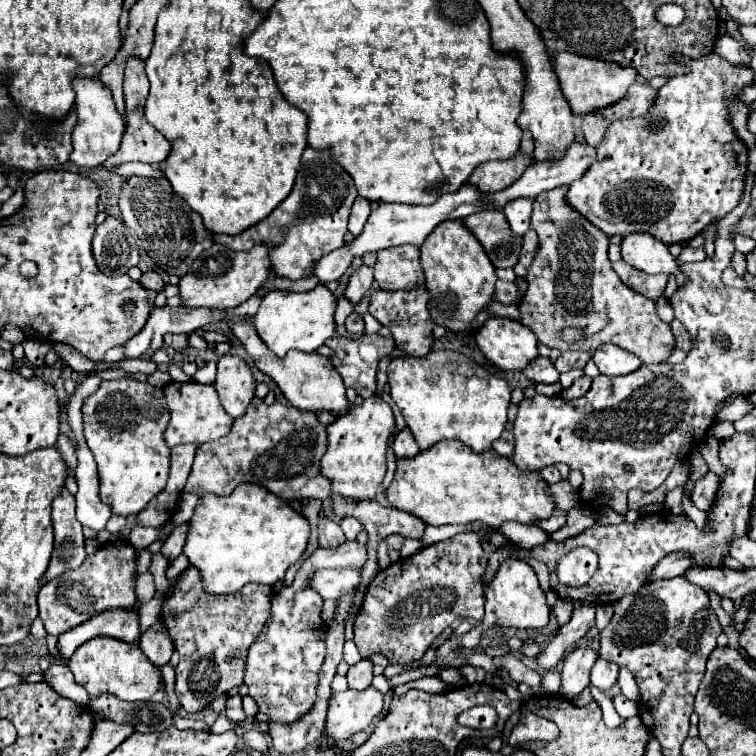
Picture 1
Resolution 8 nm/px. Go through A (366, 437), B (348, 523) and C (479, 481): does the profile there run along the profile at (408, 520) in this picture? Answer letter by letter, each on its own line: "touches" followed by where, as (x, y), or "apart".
A: touches (352, 498)
B: touches (356, 519)
C: touches (409, 513)

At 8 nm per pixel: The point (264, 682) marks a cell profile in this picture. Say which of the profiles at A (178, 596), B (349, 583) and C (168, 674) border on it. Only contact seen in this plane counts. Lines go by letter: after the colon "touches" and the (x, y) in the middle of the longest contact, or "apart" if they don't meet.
A: touches (256, 636)
B: touches (329, 568)
C: apart

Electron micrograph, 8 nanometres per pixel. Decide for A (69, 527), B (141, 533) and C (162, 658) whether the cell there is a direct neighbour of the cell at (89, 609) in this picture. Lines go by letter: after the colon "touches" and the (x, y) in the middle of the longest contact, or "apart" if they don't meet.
A: touches (66, 571)
B: touches (132, 545)
C: apart

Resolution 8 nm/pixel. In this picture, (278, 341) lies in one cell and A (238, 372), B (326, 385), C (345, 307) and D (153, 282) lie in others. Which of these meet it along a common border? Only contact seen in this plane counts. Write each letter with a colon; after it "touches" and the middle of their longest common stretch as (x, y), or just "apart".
A: apart
B: touches (271, 349)
C: touches (334, 312)
D: apart

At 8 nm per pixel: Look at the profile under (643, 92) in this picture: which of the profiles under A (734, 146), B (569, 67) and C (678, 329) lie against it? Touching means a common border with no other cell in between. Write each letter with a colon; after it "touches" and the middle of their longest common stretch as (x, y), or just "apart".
A: touches (644, 114)
B: touches (619, 101)
C: apart

